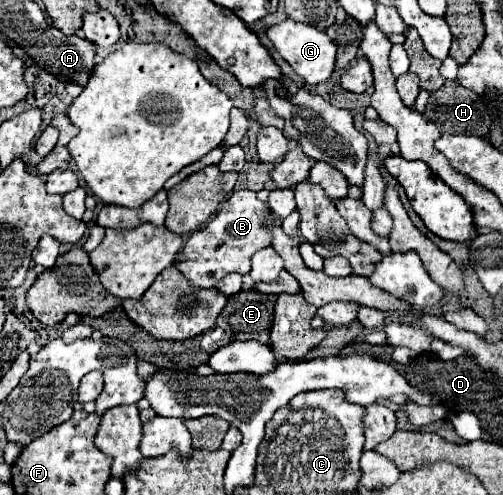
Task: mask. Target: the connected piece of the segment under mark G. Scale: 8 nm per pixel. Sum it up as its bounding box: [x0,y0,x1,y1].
[266,19,336,85]

